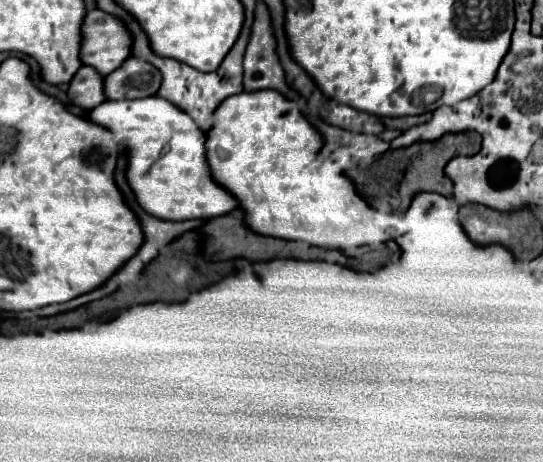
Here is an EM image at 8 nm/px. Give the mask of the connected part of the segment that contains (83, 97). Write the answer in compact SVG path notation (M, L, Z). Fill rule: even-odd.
M82 66L70 82L68 96L70 96L72 104L82 106L86 110L100 106L102 102L106 102L104 76L92 66Z

